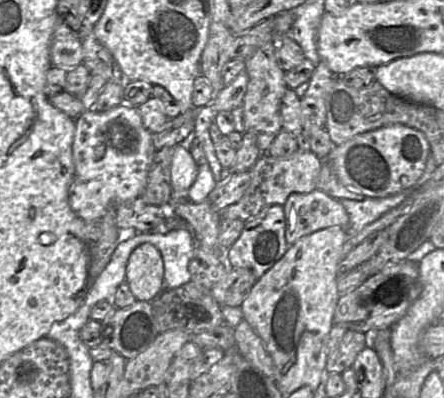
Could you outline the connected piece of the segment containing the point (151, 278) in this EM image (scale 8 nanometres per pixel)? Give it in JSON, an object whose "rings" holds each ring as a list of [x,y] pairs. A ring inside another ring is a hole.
{"rings":[[[151,243],[134,249],[126,268],[126,282],[137,300],[152,302],[164,288],[164,260]]]}

